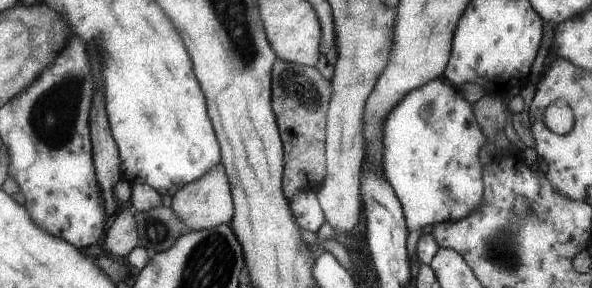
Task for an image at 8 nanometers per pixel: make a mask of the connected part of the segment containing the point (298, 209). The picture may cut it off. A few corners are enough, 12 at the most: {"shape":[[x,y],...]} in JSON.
{"shape":[[316,191],[290,200],[295,222],[317,232],[325,222]]}

